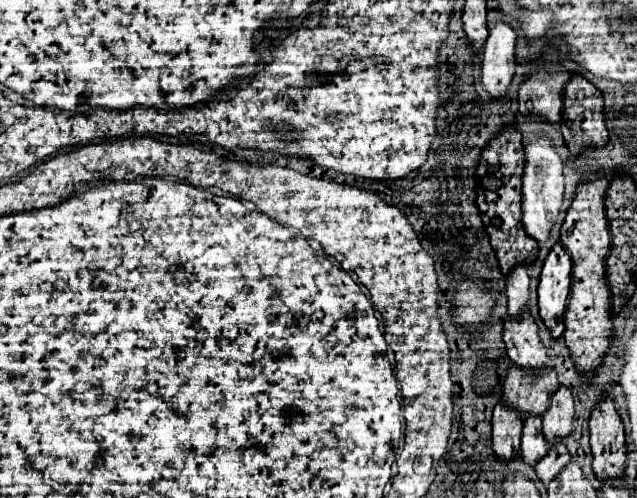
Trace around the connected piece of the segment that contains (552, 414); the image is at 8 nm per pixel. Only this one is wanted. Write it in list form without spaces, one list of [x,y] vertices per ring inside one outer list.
[[[561,386],[553,398],[547,414],[543,416],[543,438],[549,446],[555,444],[557,438],[567,438],[573,432],[573,418],[575,418],[575,408],[573,408],[573,396],[571,390]]]

